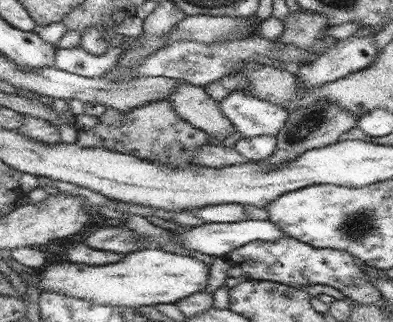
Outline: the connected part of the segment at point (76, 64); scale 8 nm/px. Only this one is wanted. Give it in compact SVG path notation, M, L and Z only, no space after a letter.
M119 43L109 45L103 55L87 53L81 47L57 49L53 67L67 71L67 73L83 75L83 77L103 77L105 73L109 73L109 69L113 69L117 65L121 53L123 53L123 45L119 47Z

